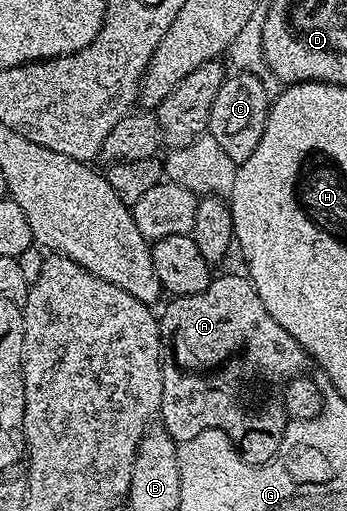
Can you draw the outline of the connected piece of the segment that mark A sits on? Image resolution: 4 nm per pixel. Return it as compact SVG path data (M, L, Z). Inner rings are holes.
M225 273L222 277L214 276L210 280L207 291L199 291L199 295L173 297L170 302L170 305L165 309L165 317L163 313L159 321L161 327L161 378L163 379L163 395L161 396L159 414L160 424L178 443L195 439L195 435L199 435L208 429L218 429L232 439L233 444L237 446L248 465L264 465L272 461L277 456L287 424L285 386L289 384L292 377L306 372L307 354L305 348L290 333L283 331L283 327L279 327L279 323L275 323L275 319L271 319L271 311L267 311L267 307L263 307L263 299L259 299L259 291L255 291L253 282L249 280L248 276L241 274L240 277L237 273Z

